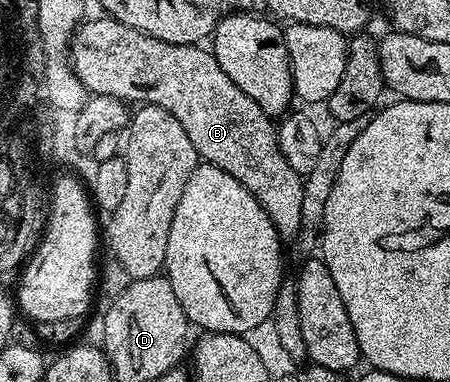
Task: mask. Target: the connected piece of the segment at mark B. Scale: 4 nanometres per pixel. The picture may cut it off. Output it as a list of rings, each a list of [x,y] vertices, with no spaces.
[[[102,17],[87,20],[78,27],[72,38],[70,64],[91,94],[110,95],[125,103],[136,101],[135,103],[154,105],[170,111],[178,123],[182,124],[190,143],[194,143],[197,158],[226,171],[226,175],[234,175],[234,179],[238,179],[238,183],[242,183],[242,187],[246,187],[246,191],[250,191],[250,195],[254,195],[254,199],[262,203],[281,242],[295,242],[302,223],[302,177],[282,153],[273,118],[268,117],[250,95],[244,94],[235,86],[234,81],[218,65],[211,50],[202,45],[166,43],[165,40],[147,36],[136,28],[127,27],[121,21]]]

